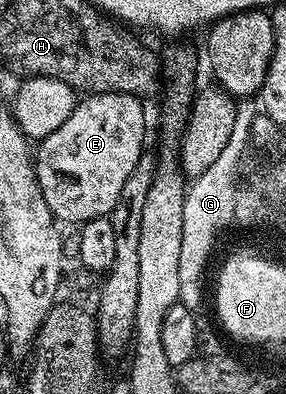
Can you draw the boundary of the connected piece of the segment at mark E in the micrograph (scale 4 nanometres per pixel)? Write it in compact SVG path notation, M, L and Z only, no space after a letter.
M128 92L87 94L62 125L37 144L34 171L38 174L40 193L44 193L44 201L48 201L48 209L55 220L81 225L109 216L124 189L124 181L128 181L132 169L136 169L144 154L142 142L146 139L146 111L142 103L139 96Z

